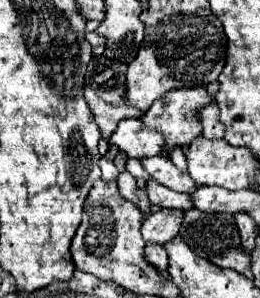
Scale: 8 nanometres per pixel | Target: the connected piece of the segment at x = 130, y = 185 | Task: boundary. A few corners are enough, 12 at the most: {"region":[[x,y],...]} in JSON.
{"region":[[125,170],[119,174],[121,196],[149,214],[149,198]]}

